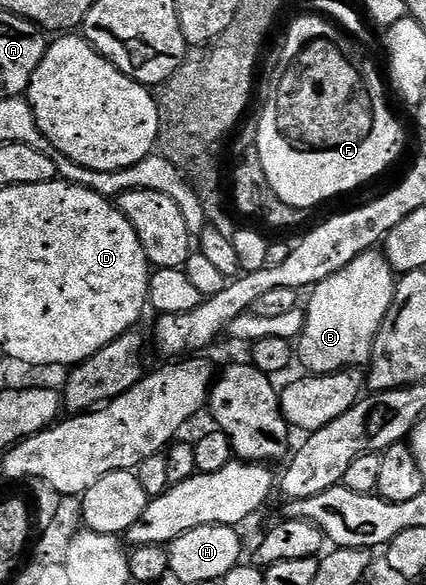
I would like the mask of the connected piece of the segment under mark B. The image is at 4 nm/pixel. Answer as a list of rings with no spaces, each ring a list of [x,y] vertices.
[[[373,250],[363,252],[350,266],[315,285],[306,303],[304,329],[298,337],[298,364],[318,376],[367,365],[378,330],[392,305],[397,279],[383,251]]]

